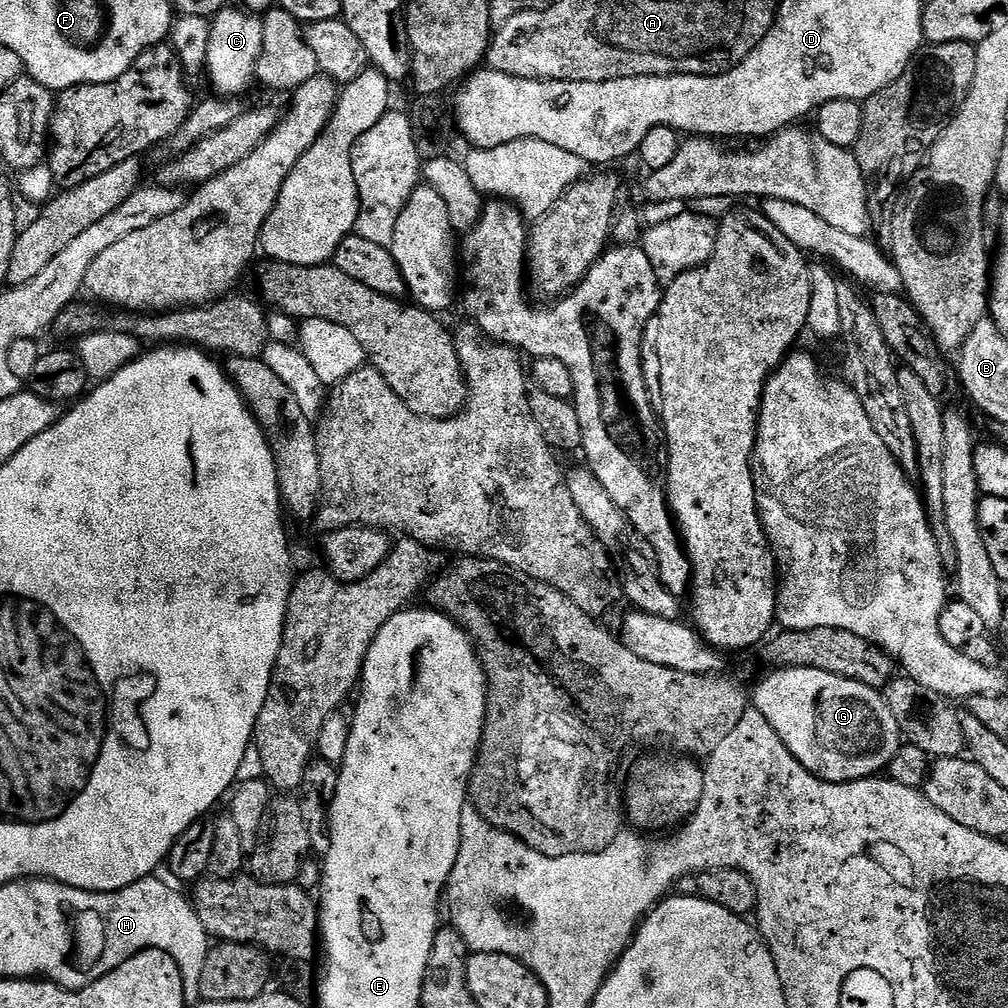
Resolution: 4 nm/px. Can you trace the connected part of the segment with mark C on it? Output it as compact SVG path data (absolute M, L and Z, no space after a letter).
M229 6L224 8L215 16L211 17L212 33L208 54L208 63L206 67L206 76L212 79L212 84L217 93L221 96L239 96L245 95L244 91L251 86L256 77L256 64L260 60L260 55L264 49L264 22L259 15L253 14L243 7Z

